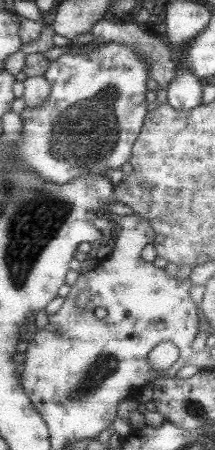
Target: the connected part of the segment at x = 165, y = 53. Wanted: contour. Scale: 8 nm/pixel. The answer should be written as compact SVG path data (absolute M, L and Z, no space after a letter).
M98 20L88 30L100 42L116 42L136 52L147 67L149 78L153 78L158 88L165 89L174 75L172 52L167 44L139 28L136 23L115 23Z

